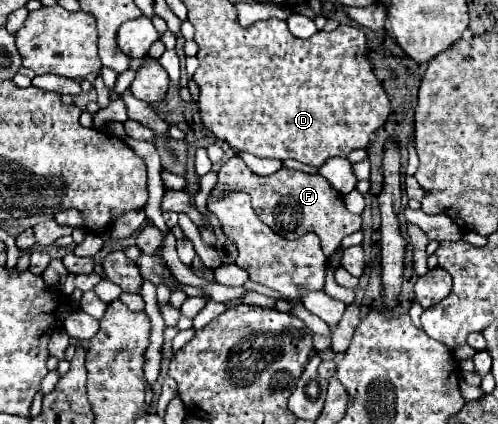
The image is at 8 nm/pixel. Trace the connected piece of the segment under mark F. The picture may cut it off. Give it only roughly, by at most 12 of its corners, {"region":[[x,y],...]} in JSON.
{"region":[[240,157],[214,197],[244,191],[280,237],[316,233],[330,257],[360,215],[322,175],[254,175]]}

